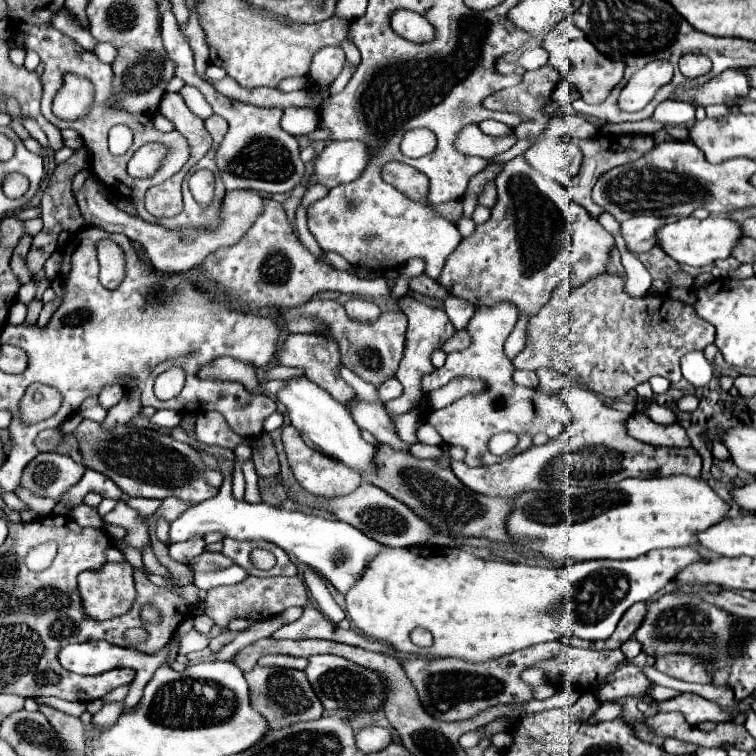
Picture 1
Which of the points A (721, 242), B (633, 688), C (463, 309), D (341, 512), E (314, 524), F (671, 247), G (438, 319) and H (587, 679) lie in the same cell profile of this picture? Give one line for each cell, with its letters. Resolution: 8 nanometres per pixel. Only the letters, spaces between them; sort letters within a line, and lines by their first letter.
A F
B
C
D
E
G
H

